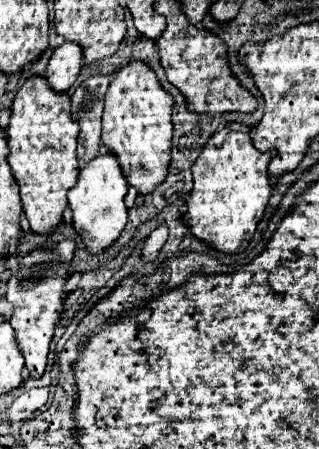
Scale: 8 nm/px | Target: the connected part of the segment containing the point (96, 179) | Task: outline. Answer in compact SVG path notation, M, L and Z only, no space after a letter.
M102 151L102 155L92 161L92 165L84 167L78 175L76 187L68 191L68 201L72 209L72 225L76 233L82 237L82 243L90 255L98 255L106 251L114 241L120 239L120 233L128 221L128 209L124 205L124 197L128 191L128 183L120 173L116 157L112 153Z

